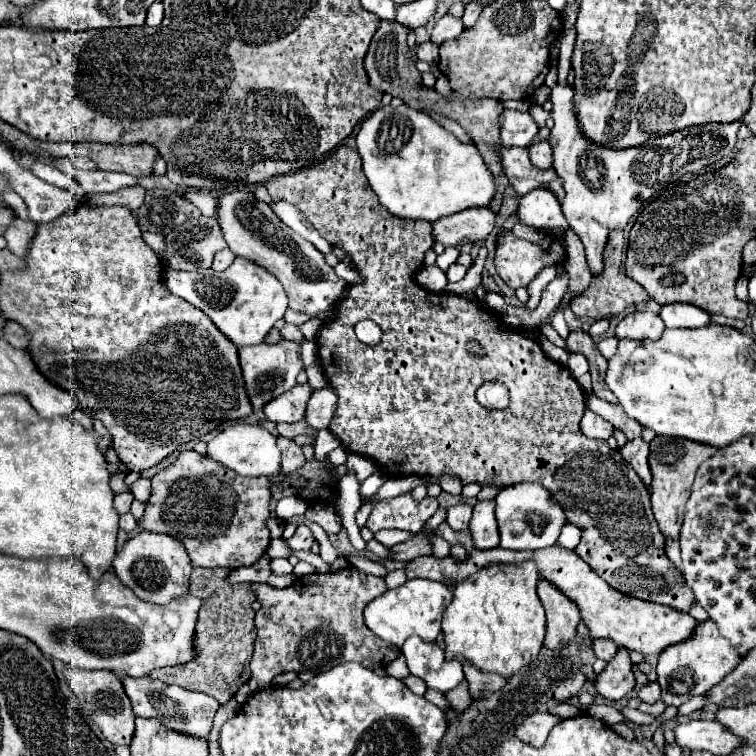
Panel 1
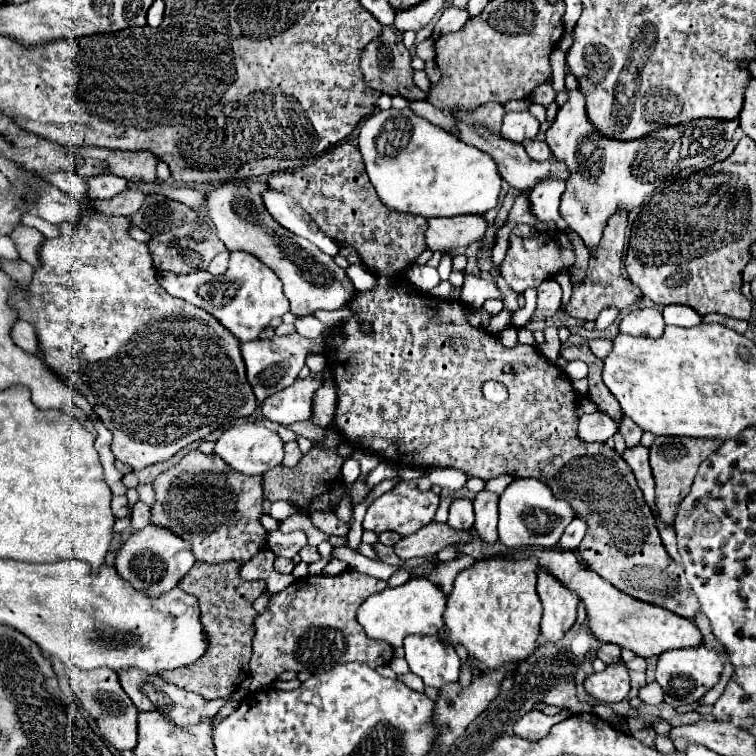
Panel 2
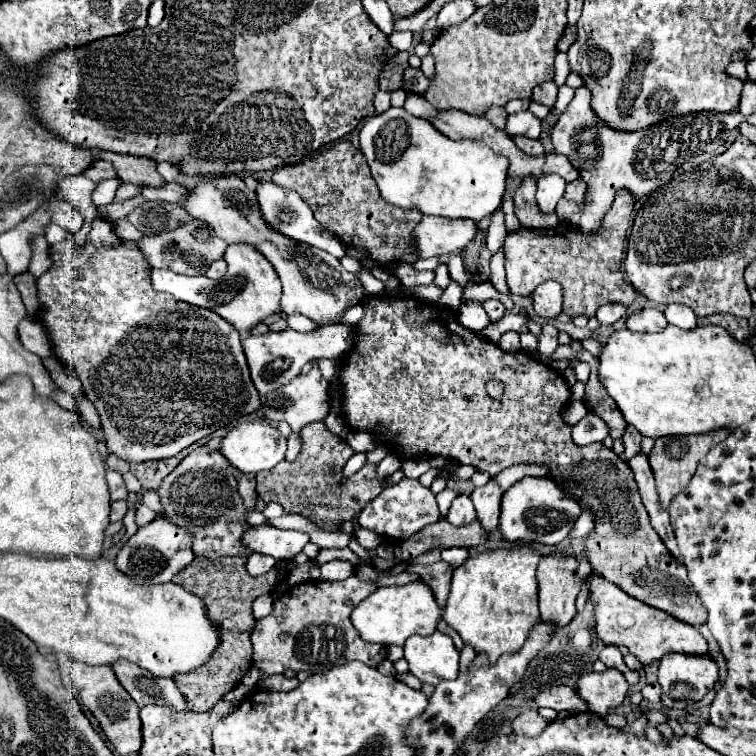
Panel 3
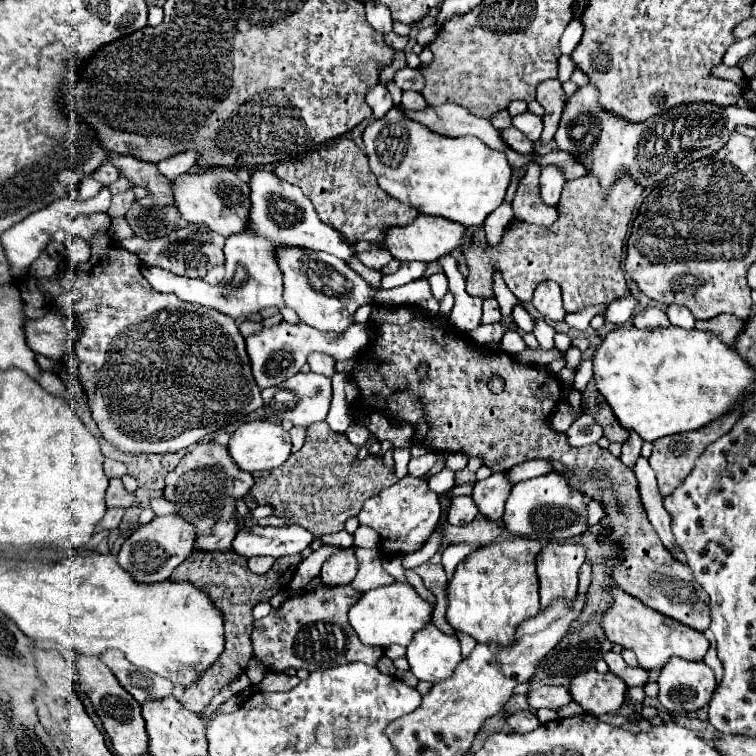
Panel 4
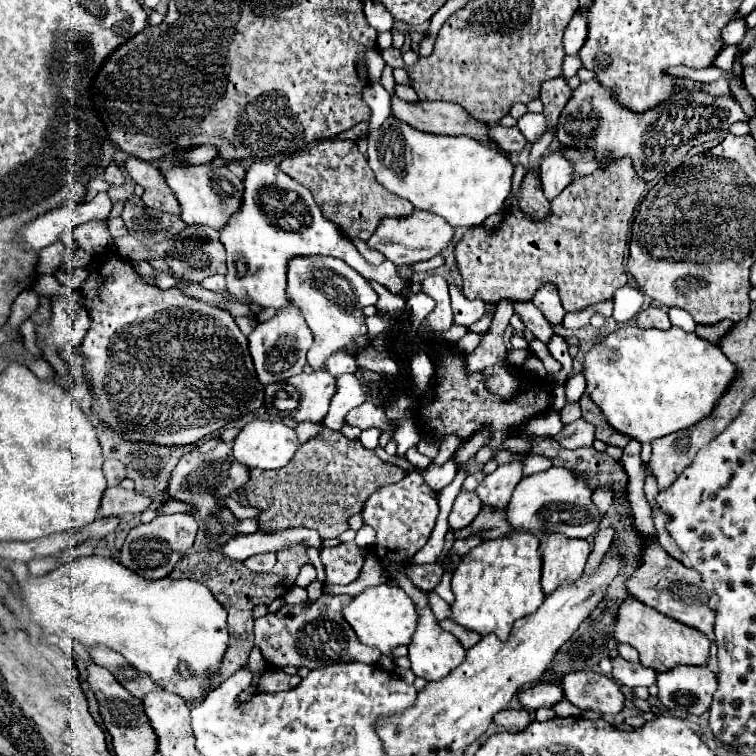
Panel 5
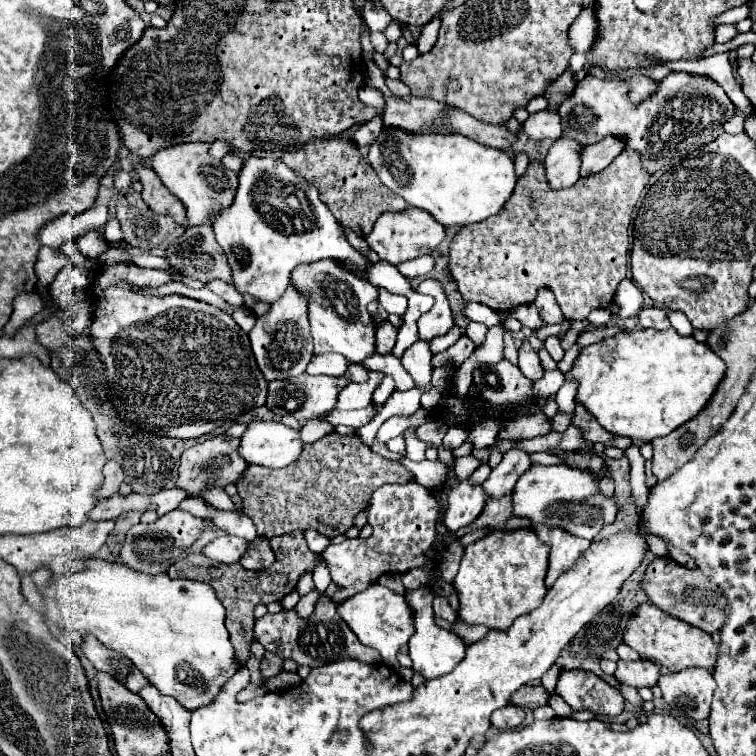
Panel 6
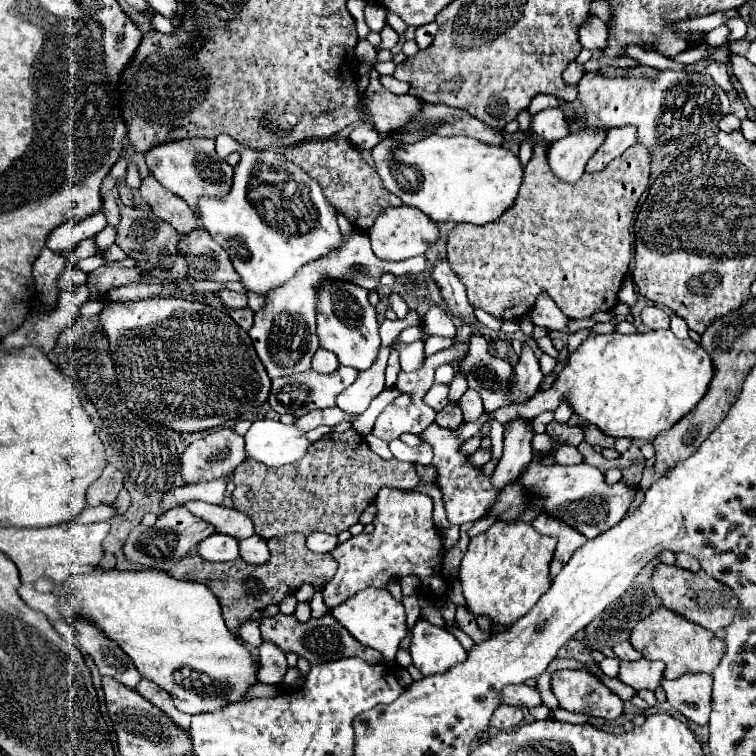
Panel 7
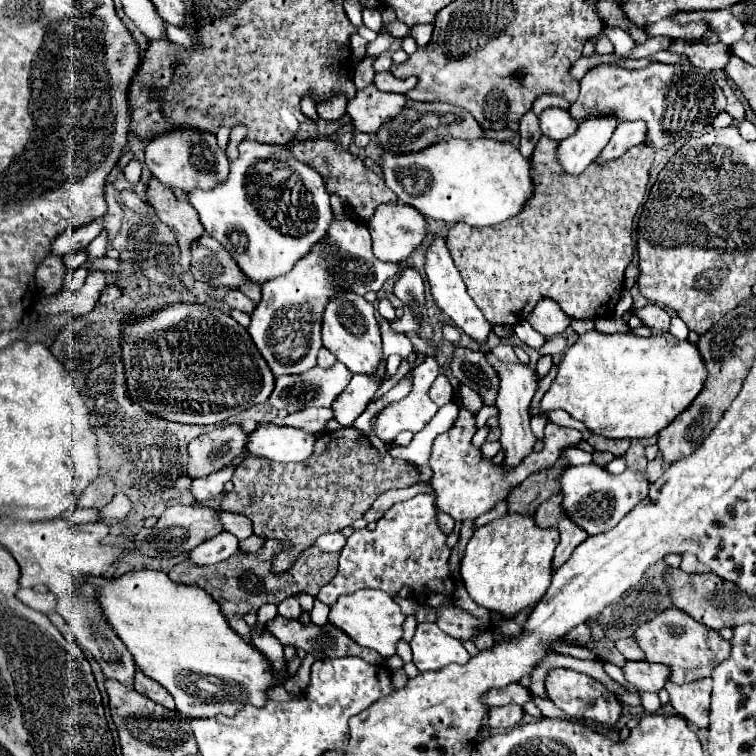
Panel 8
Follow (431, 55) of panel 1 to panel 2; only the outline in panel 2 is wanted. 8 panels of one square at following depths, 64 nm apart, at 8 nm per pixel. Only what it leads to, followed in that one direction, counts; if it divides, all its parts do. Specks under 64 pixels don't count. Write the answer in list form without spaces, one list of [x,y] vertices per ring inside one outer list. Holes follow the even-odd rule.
[[[428,38],[428,40],[420,42],[420,44],[416,46],[416,56],[418,56],[418,58],[422,58],[424,62],[428,62],[428,60],[434,60],[434,58],[436,58],[434,40],[432,40],[432,38]]]

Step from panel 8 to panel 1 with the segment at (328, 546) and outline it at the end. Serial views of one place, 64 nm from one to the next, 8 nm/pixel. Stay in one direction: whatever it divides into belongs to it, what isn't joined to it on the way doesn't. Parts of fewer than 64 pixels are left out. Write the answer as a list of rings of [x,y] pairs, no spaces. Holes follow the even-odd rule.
[[[298,526],[296,534],[290,540],[286,540],[286,544],[292,550],[310,550],[314,542],[316,542],[316,538],[314,538],[314,534],[312,534],[312,530],[308,526]]]

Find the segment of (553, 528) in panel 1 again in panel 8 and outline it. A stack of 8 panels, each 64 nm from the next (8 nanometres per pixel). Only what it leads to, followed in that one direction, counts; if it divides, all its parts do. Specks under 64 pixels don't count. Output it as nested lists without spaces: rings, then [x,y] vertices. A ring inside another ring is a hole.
[[[596,464],[564,468],[558,484],[562,494],[562,510],[574,524],[584,528],[588,536],[596,536],[604,530],[614,528],[648,494],[648,482],[644,474],[626,470],[618,476],[612,476],[606,472],[606,468],[600,468]]]

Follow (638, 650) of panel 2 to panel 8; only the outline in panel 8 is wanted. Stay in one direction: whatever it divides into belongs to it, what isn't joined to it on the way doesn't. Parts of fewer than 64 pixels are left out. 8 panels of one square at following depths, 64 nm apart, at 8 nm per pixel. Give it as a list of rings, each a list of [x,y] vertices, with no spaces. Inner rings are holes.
[[[668,608],[654,620],[640,624],[634,640],[642,648],[642,652],[646,652],[646,660],[666,664],[670,668],[670,680],[678,684],[710,676],[714,666],[718,666],[730,654],[728,640],[724,640],[716,630],[710,630],[708,626],[692,620],[678,608]]]

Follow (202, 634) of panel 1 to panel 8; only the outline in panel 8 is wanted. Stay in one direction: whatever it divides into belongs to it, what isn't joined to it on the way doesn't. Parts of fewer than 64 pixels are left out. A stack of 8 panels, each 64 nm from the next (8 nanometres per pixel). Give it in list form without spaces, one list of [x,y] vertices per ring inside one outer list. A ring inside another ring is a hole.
[[[266,540],[264,548],[258,556],[238,552],[236,556],[232,556],[220,564],[212,564],[212,566],[198,566],[198,564],[192,564],[190,560],[182,560],[168,572],[168,576],[176,582],[204,588],[220,604],[226,620],[244,618],[248,612],[252,612],[268,602],[280,604],[284,598],[296,596],[300,592],[308,592],[308,594],[316,596],[320,592],[320,588],[326,586],[334,578],[334,574],[338,570],[338,554],[320,552],[318,548],[312,548],[312,546],[306,548],[286,572],[274,572],[272,558],[276,556],[276,550],[282,548],[280,544],[282,544],[280,540]]]

